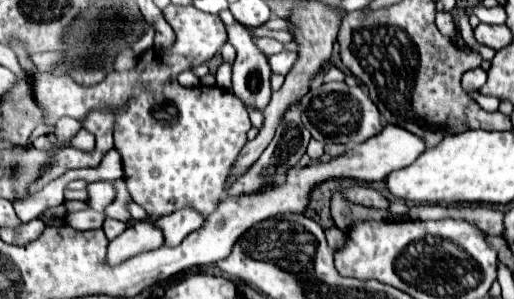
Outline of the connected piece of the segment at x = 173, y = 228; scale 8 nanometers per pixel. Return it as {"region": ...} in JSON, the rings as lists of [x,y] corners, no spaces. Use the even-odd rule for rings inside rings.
{"region":[[[184,208],[184,210],[176,210],[170,216],[162,216],[158,220],[154,220],[158,224],[158,228],[162,228],[162,234],[166,236],[164,244],[178,244],[184,236],[188,236],[190,232],[194,232],[196,228],[202,226],[202,214],[198,214],[196,210]]]}

